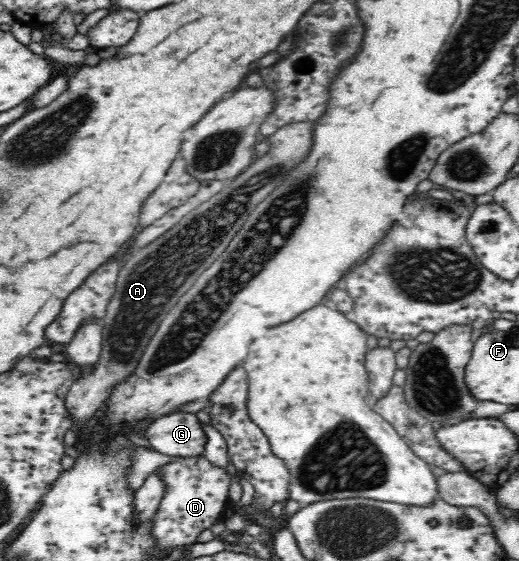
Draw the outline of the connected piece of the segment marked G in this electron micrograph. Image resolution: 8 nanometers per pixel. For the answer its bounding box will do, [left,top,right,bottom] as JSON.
[145,411,209,458]

